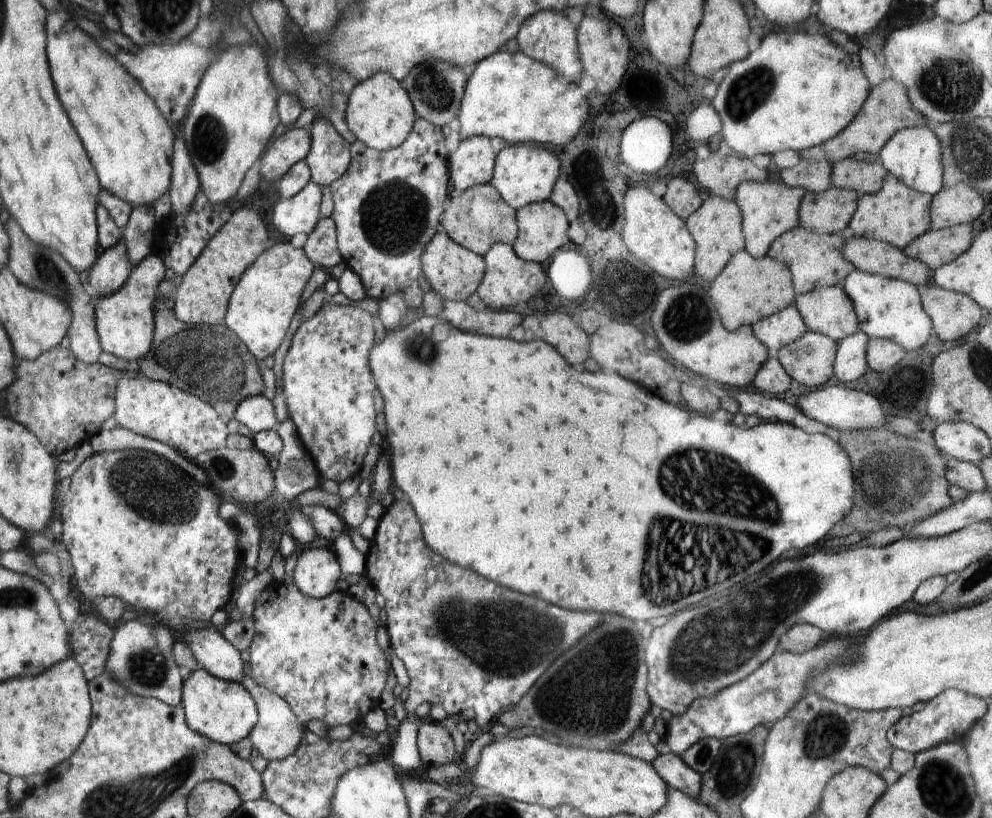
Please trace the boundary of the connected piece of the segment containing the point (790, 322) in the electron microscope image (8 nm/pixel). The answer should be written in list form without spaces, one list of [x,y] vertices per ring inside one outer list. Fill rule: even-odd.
[[[794,304],[776,312],[770,318],[755,322],[751,327],[756,338],[766,345],[770,357],[776,357],[782,346],[796,342],[807,331],[807,326]]]

